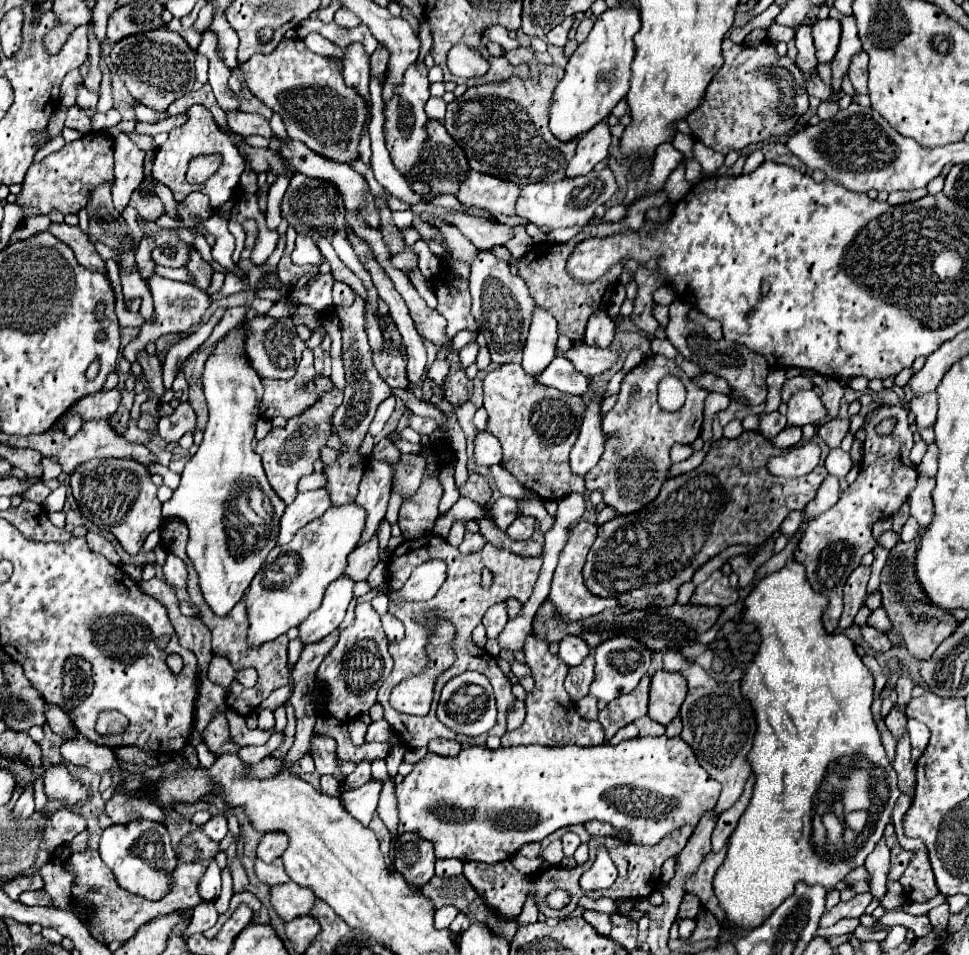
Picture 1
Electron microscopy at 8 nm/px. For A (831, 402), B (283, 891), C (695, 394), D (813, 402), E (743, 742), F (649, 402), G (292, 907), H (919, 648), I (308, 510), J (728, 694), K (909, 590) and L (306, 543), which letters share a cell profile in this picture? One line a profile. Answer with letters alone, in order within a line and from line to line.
A
B G
C F
D
E J
H K
I
L

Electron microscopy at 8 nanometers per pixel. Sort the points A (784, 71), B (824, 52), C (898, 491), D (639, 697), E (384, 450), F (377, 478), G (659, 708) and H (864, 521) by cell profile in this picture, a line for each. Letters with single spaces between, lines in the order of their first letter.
A
B
C H
D
E
F
G

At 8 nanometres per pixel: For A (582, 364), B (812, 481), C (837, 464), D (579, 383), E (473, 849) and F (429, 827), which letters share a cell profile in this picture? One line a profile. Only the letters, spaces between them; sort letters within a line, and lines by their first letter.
A
B
C
D
E F

